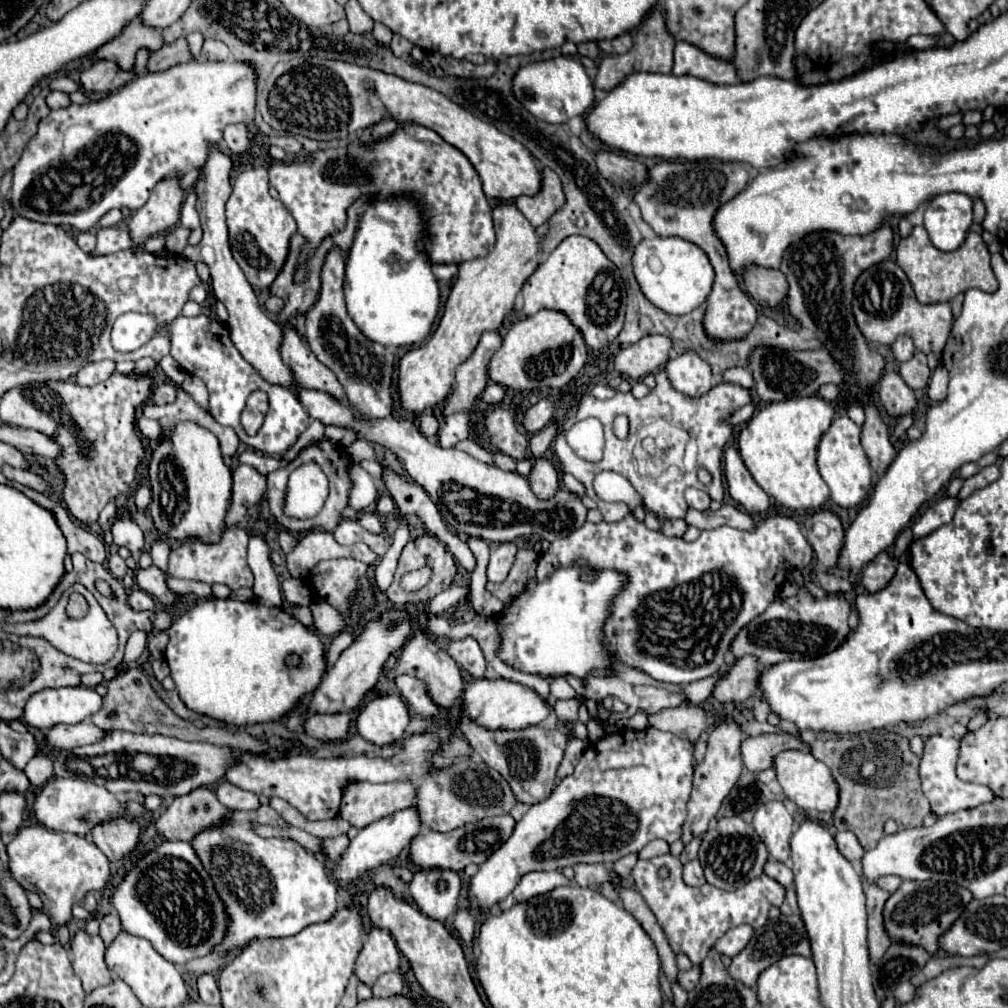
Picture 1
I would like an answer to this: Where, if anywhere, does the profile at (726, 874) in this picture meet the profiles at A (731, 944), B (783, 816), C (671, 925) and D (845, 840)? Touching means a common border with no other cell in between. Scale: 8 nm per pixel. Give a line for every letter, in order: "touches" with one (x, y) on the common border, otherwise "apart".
A: apart
B: touches (760, 839)
C: touches (735, 888)
D: apart

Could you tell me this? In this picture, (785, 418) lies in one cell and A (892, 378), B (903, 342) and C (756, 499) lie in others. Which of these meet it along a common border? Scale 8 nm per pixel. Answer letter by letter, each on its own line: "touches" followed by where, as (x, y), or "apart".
A: apart
B: apart
C: touches (750, 474)

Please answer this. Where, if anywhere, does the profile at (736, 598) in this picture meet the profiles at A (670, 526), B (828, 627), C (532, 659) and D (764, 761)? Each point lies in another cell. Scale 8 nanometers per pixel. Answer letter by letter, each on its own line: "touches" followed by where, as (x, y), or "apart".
A: touches (669, 536)
B: touches (748, 623)
C: touches (592, 581)
D: apart

